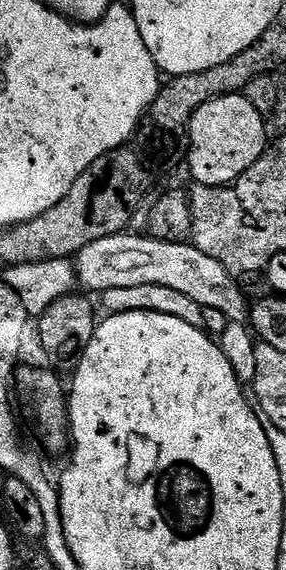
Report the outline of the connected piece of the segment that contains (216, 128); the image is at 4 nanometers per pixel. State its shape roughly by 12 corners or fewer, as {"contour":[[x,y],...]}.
{"contour":[[241,94],[198,108],[185,137],[192,181],[234,185],[269,147]]}

